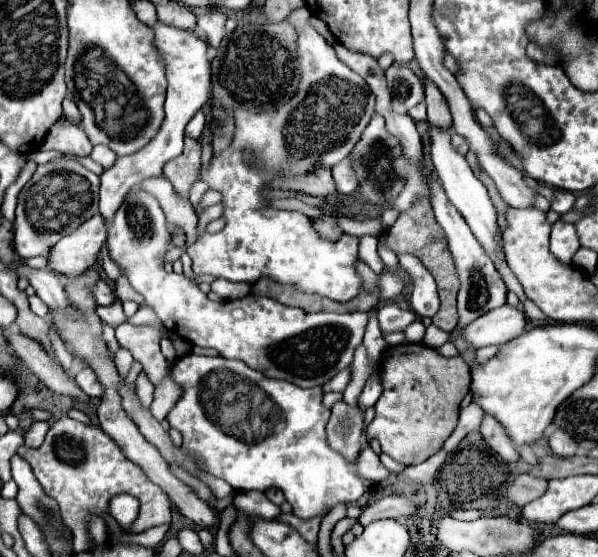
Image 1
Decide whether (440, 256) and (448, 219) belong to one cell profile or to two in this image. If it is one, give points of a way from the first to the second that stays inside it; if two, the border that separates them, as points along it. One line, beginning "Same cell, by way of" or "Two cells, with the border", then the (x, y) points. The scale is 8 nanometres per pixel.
Two cells, with the border (428, 198), (430, 199), (435, 218), (445, 233), (446, 243), (448, 243), (449, 250), (457, 267), (458, 279), (460, 280), (458, 292)

